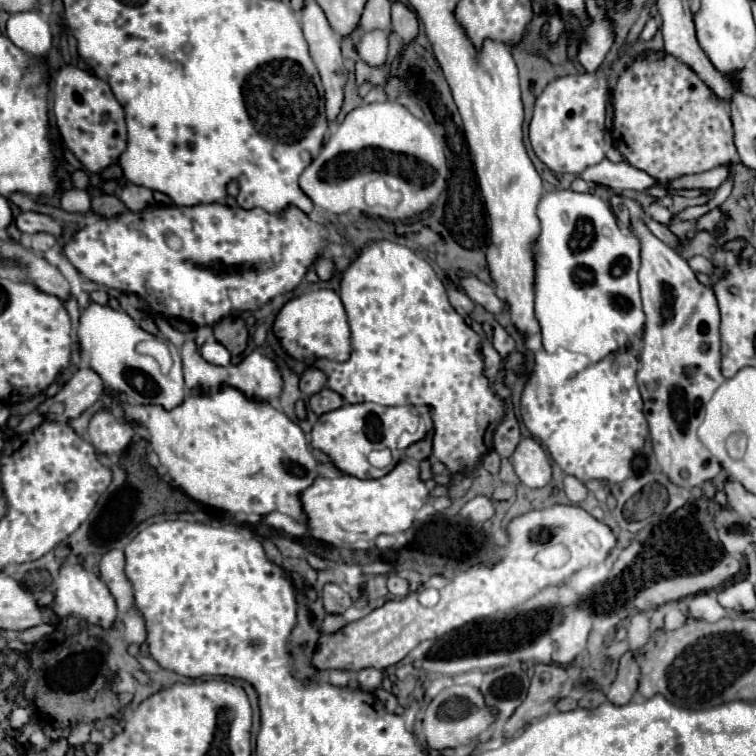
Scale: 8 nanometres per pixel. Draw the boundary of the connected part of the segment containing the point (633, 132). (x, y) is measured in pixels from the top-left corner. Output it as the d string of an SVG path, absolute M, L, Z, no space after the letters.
M661 55L655 61L633 61L613 89L613 145L625 161L657 181L703 173L737 159L733 127L725 105L683 63Z

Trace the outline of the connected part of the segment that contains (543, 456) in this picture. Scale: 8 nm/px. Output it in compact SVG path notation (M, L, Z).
M525 437L519 441L511 463L519 481L527 487L545 487L551 481L551 465L547 453L533 437Z

